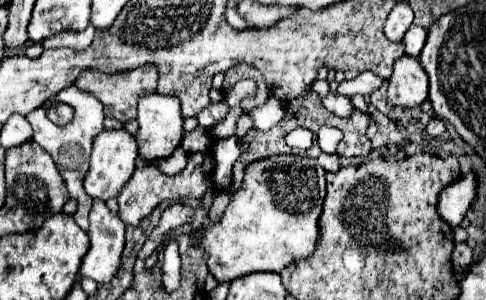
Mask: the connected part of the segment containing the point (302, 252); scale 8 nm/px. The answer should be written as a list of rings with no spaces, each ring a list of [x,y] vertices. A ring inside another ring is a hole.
[[[275,155],[257,163],[251,163],[245,169],[243,185],[237,193],[231,195],[231,203],[223,213],[219,223],[209,223],[195,233],[195,237],[203,237],[201,247],[209,255],[207,265],[211,275],[219,283],[231,283],[237,277],[255,273],[255,271],[271,271],[281,273],[289,263],[297,263],[299,259],[307,259],[315,253],[319,243],[319,215],[323,211],[325,199],[325,171],[323,167],[311,159],[301,155]]]

